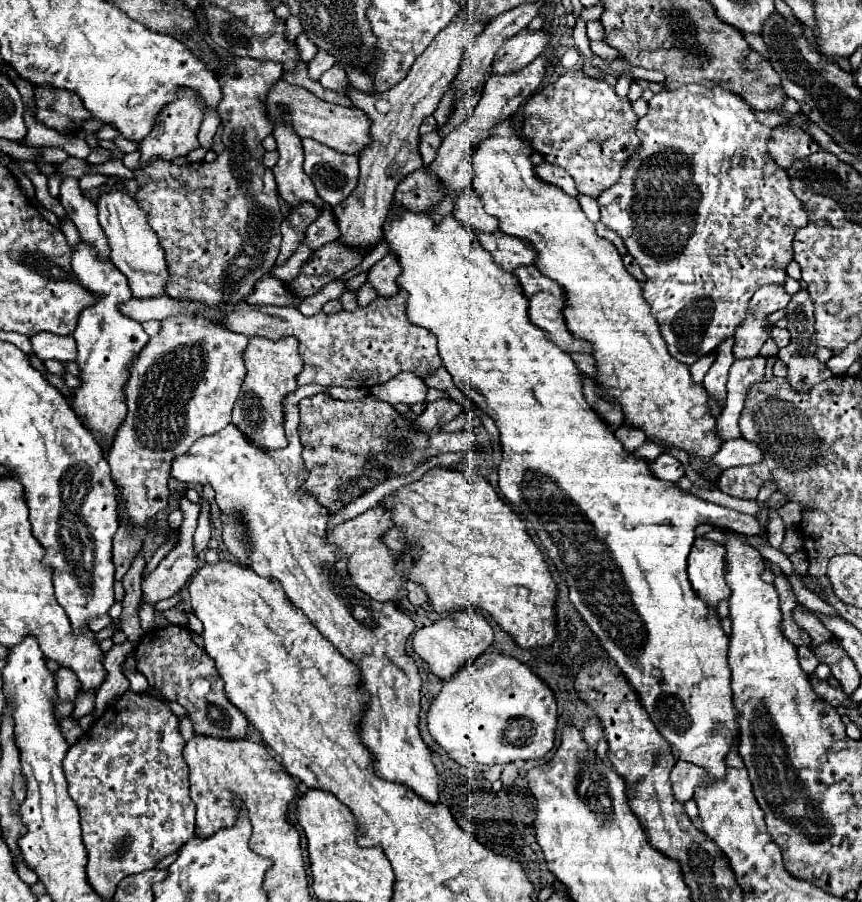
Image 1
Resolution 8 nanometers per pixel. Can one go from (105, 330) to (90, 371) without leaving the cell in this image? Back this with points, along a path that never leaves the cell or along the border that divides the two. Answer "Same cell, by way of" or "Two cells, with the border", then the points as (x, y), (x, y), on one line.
Same cell, by way of (98, 351)

